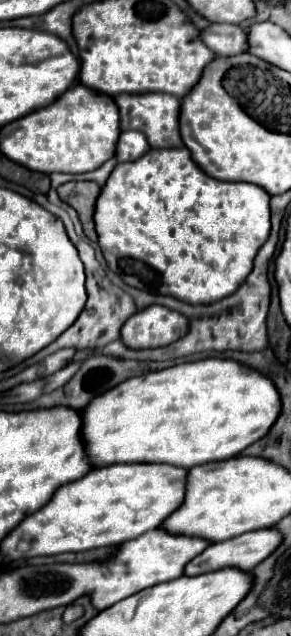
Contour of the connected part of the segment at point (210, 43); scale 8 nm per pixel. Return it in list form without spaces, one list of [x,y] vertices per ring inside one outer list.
[[[213,23],[201,31],[201,41],[215,53],[229,57],[231,53],[245,53],[245,29],[229,23]]]

